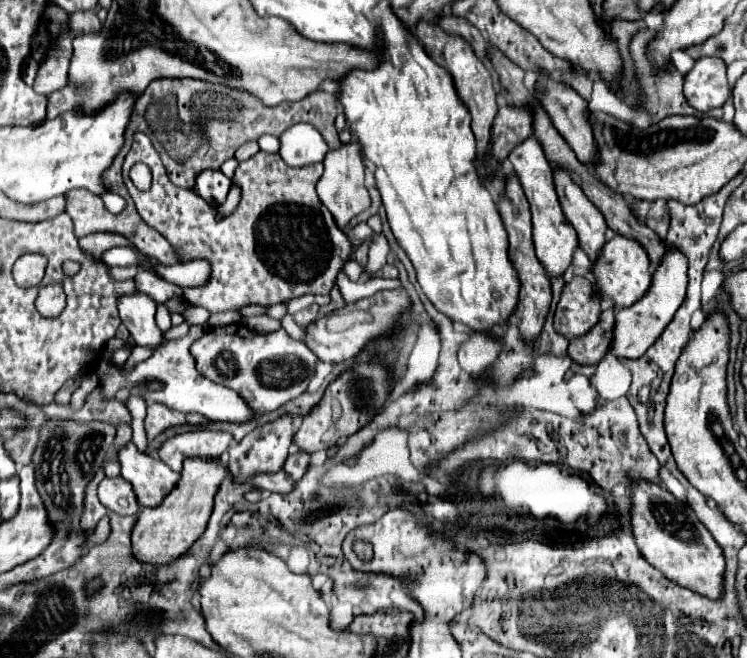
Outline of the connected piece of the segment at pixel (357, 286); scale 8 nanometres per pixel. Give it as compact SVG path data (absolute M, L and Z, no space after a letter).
M342 272L338 276L338 282L336 284L338 284L338 288L340 288L346 304L354 304L354 302L358 302L358 300L362 300L366 296L376 294L378 290L391 290L401 287L401 283L397 278L383 279L379 277L366 280L364 277L360 277L358 281L350 282L346 278L346 274L342 274Z

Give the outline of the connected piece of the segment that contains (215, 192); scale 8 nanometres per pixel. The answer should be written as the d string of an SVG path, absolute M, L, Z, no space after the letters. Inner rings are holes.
M204 170L200 176L198 176L198 182L196 182L196 192L206 198L208 204L212 206L220 206L226 202L226 194L228 194L228 188L230 188L230 178L226 178L220 170Z

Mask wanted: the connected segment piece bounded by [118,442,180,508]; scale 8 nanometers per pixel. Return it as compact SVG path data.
M132 442L120 450L118 460L122 464L122 478L134 486L136 498L142 506L160 506L180 480L178 472L170 470L162 460L138 452Z

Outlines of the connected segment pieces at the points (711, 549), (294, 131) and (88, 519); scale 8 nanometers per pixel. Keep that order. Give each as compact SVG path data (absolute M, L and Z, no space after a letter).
M638 482L634 488L634 508L630 512L632 532L642 556L656 566L668 580L708 598L720 600L724 596L724 572L726 562L722 548L696 518L694 510L678 502L660 484Z
M294 124L280 136L280 156L294 168L322 162L326 152L328 146L322 134L310 124Z
M100 468L96 472L96 476L92 478L92 482L86 486L86 492L84 492L84 514L82 514L82 530L86 532L92 532L96 522L108 514L108 508L100 504L98 500L98 494L96 494L96 486L98 482L104 478L104 470Z

